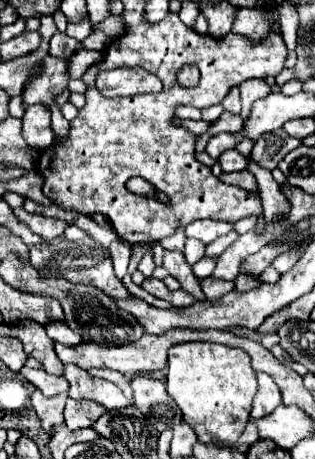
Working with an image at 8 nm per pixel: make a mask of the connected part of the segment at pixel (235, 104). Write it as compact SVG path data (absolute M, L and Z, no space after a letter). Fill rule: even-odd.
M233 87L229 91L229 95L225 97L225 101L221 101L223 109L225 111L231 111L231 113L241 113L241 97L239 97L239 89Z

